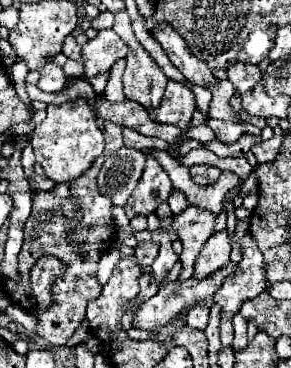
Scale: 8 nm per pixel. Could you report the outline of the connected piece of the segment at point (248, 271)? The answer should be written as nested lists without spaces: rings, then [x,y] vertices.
[[[245,234],[239,240],[239,248],[243,260],[213,296],[213,302],[221,306],[221,342],[225,346],[231,346],[233,342],[233,326],[231,326],[233,314],[239,312],[245,300],[251,300],[259,292],[263,292],[267,284],[263,254],[259,252],[255,238]]]

